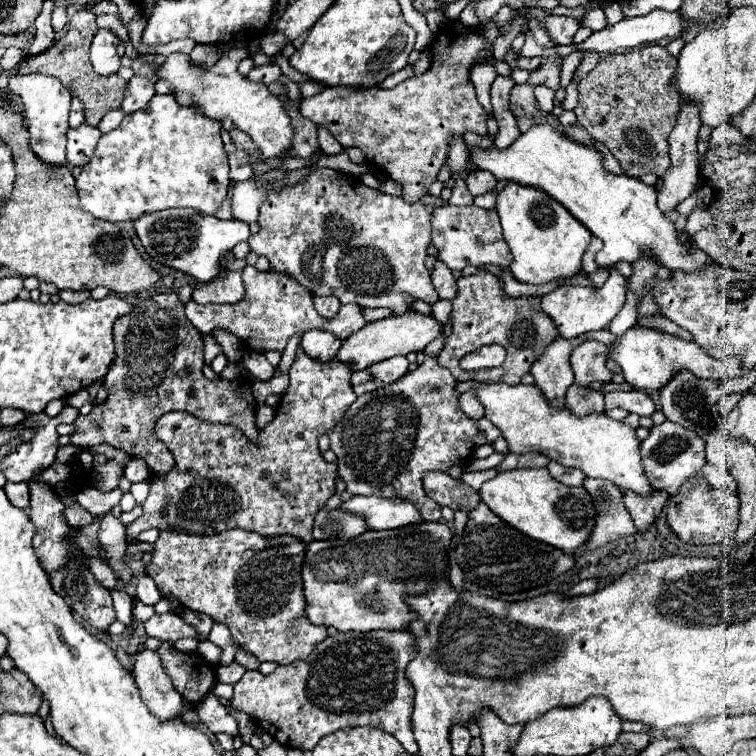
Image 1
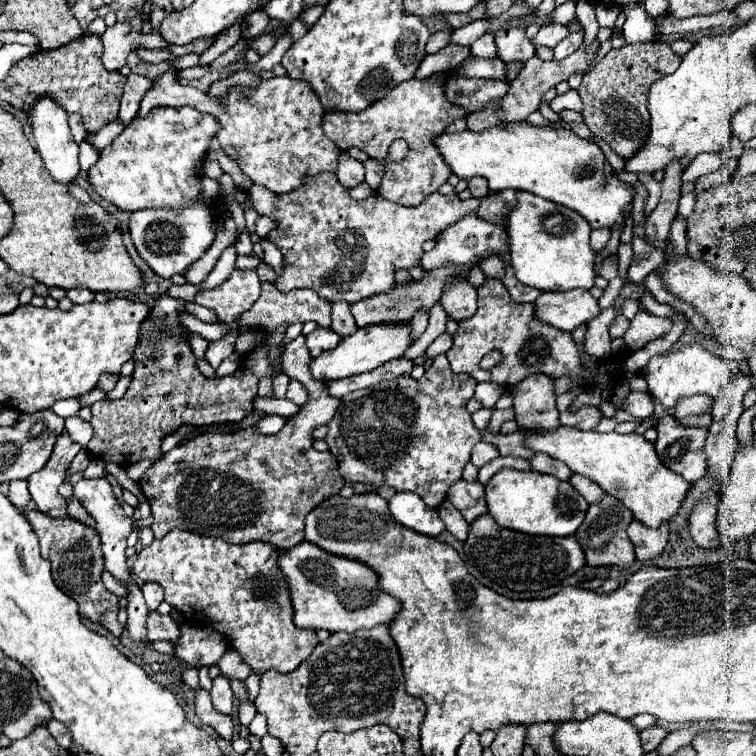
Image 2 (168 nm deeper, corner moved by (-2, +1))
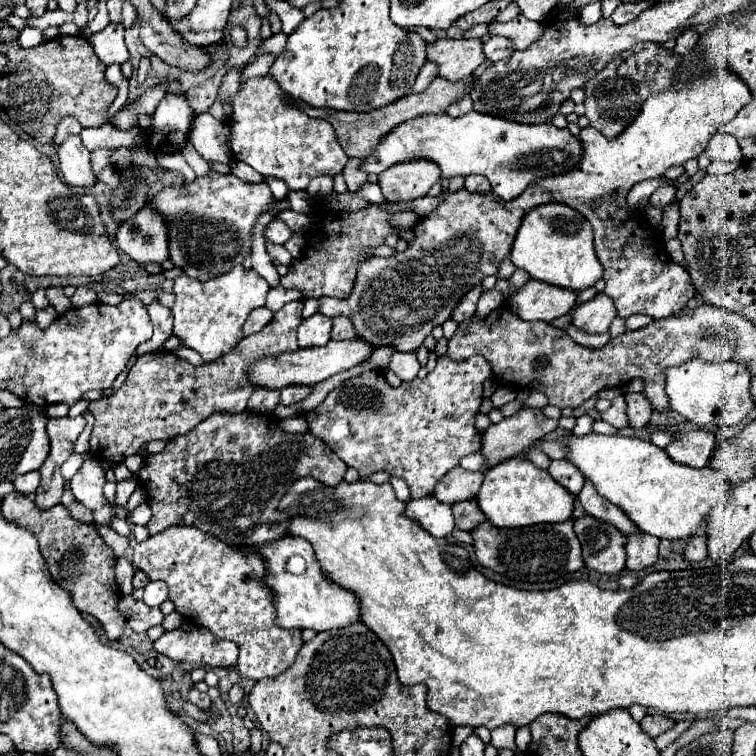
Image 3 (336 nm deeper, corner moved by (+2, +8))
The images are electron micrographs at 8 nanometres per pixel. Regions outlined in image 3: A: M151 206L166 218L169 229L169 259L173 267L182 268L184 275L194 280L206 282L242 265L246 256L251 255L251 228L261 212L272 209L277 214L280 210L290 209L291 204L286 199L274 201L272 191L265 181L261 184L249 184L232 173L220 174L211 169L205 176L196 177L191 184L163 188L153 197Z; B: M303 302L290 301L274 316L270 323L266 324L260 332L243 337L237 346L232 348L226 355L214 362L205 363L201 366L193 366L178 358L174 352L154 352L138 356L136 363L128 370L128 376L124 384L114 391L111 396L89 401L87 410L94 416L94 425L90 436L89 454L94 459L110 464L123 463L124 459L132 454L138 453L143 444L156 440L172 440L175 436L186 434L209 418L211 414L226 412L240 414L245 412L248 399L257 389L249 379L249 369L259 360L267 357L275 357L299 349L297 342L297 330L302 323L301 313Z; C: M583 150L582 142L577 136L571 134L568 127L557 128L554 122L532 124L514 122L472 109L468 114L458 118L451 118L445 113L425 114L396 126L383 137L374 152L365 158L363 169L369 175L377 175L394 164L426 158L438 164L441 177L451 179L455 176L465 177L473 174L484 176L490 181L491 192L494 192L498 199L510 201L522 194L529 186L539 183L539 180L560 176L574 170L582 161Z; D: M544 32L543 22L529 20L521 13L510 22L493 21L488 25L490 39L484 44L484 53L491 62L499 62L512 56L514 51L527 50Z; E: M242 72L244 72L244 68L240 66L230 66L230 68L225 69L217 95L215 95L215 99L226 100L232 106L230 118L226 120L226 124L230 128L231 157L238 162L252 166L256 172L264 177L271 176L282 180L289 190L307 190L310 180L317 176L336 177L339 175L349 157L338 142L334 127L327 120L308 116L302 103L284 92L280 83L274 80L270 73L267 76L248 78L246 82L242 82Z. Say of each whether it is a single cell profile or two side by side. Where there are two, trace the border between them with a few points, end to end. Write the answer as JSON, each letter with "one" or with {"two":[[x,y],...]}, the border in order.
{"A":"one","B":"one","C":"one","D":{"two":[[490,35],[502,34],[507,36],[513,42],[515,50]]},"E":"one"}

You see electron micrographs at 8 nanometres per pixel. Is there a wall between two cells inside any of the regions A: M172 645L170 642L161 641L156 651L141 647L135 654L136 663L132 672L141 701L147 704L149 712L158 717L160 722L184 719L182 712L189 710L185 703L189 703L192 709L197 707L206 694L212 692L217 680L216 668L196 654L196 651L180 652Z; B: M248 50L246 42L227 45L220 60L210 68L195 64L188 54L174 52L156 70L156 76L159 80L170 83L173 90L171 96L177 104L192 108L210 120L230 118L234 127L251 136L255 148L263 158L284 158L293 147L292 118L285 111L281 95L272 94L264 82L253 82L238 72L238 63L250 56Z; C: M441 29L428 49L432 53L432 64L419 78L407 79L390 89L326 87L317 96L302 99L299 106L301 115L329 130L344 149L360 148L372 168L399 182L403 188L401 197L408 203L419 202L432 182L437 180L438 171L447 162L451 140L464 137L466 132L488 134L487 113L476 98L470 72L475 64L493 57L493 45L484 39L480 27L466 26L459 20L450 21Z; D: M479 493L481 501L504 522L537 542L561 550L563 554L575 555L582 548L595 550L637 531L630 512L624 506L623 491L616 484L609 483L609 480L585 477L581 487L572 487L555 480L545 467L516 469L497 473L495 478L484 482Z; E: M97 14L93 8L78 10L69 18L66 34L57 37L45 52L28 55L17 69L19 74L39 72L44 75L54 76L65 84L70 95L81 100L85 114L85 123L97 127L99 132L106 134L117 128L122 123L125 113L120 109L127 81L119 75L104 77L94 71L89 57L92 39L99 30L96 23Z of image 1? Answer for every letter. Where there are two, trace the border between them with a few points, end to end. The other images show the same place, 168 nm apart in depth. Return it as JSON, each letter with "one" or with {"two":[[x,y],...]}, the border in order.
{"A":{"two":[[156,651],[165,674],[185,702]]},"B":"one","C":"one","D":{"two":[[583,485],[589,493],[595,508],[595,524],[584,547]]},"E":{"two":[[119,109],[109,110],[99,120],[97,127]]}}

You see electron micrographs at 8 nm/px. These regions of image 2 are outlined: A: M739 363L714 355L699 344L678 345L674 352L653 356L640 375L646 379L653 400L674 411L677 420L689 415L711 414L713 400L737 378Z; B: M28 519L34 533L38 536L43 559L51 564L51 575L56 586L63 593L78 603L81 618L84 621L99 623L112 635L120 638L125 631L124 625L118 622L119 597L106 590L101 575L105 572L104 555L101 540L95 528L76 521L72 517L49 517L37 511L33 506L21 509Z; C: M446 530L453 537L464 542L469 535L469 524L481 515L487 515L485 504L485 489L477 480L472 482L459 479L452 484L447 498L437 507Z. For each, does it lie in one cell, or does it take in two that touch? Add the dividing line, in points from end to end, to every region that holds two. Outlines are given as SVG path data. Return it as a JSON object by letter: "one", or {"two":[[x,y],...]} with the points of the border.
{"A":{"two":[[713,399],[704,394],[683,396],[677,401],[673,409]]},"B":"one","C":{"two":[[447,498],[458,511],[469,523]]}}

